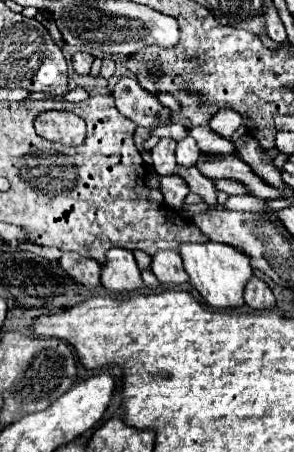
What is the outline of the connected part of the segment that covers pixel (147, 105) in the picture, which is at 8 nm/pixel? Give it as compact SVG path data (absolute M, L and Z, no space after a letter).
M133 76L121 78L113 88L113 98L123 116L137 126L165 126L169 124L169 110L159 106L157 98L147 94Z

